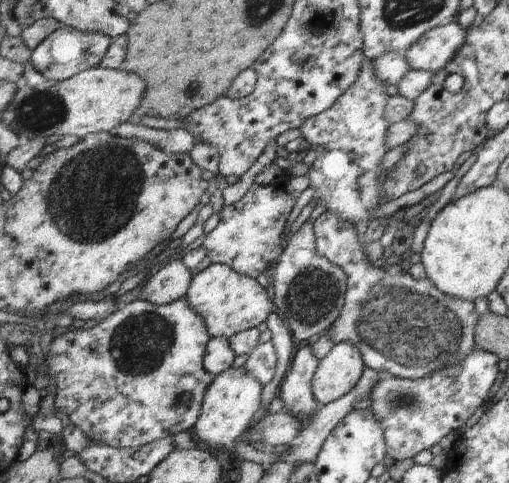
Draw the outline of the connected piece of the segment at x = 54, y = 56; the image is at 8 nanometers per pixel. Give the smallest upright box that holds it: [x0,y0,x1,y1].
[31,25,112,81]

